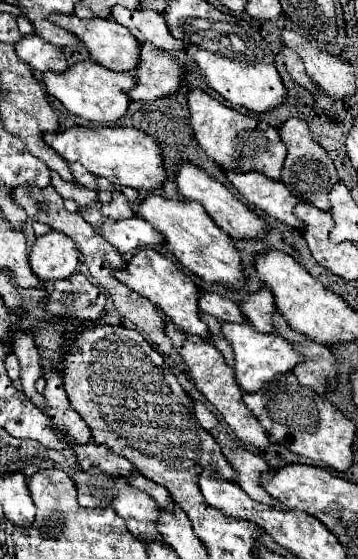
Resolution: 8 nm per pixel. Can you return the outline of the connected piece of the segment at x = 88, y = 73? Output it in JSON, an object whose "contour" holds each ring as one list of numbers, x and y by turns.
{"contour":[[81,61,67,67,63,73,53,73,53,71,43,73,43,83,47,87,47,93,57,97,69,113,75,113,95,123,109,123,119,119,127,111,129,105,127,91,135,85,135,79,129,71,117,73,97,65,95,61]]}

